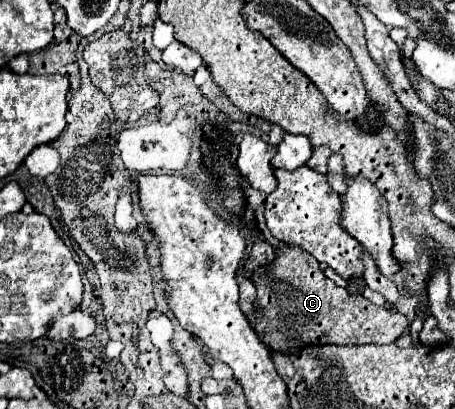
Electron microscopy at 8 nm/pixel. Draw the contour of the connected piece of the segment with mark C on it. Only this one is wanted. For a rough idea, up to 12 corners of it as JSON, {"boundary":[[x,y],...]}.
{"boundary":[[298,245],[254,267],[260,341],[392,343],[402,313],[330,281]]}

